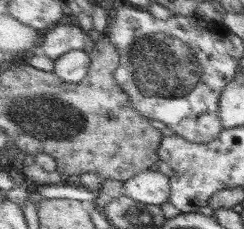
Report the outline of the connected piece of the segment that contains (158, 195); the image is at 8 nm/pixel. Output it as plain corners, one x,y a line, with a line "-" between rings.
146,170
123,182
123,195
142,203
164,205
171,199
173,184
171,177
158,171

